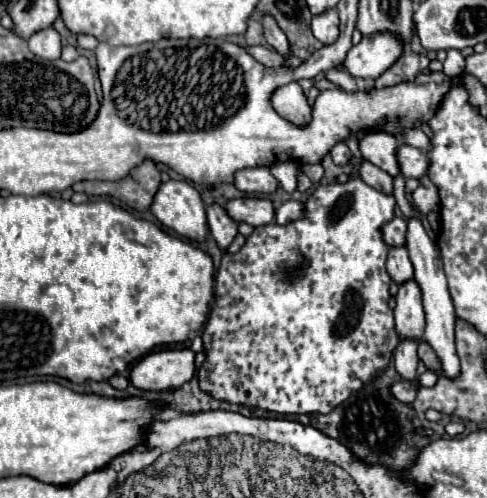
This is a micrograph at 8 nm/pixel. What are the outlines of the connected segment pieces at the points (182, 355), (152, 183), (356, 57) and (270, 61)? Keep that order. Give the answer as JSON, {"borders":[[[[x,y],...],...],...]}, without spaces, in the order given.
{"borders":[[[[162,350],[144,356],[130,374],[130,382],[146,392],[170,392],[190,382],[196,374],[194,352],[184,350]]],[[[144,162],[142,166],[134,168],[128,178],[120,182],[98,182],[86,180],[76,182],[72,188],[74,192],[84,192],[88,196],[110,196],[120,200],[122,204],[130,206],[136,212],[144,212],[152,206],[152,200],[160,188],[160,172],[156,164]]],[[[380,32],[364,36],[360,44],[352,46],[346,54],[344,68],[354,78],[378,78],[402,54],[402,42],[390,34]]],[[[246,46],[246,52],[250,52],[250,56],[254,56],[260,64],[270,66],[270,68],[280,68],[282,66],[282,56],[276,54],[274,50],[268,50],[264,46]]]]}

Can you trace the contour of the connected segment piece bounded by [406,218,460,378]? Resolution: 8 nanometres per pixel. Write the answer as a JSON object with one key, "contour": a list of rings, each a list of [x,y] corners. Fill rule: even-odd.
{"contour":[[[408,220],[408,234],[406,234],[406,250],[410,254],[410,260],[414,264],[414,280],[418,282],[420,290],[422,290],[422,302],[424,302],[424,312],[426,312],[426,330],[422,340],[426,340],[436,354],[442,360],[442,370],[448,378],[456,378],[460,372],[460,360],[456,356],[456,348],[454,348],[454,306],[452,306],[452,298],[448,294],[448,284],[446,284],[446,276],[442,270],[442,260],[440,260],[440,252],[436,242],[430,240],[430,236],[426,234],[424,226],[418,220]]]}

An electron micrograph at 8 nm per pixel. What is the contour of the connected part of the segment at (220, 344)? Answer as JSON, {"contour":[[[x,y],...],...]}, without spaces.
{"contour":[[[362,178],[348,180],[346,184],[318,186],[310,194],[310,198],[304,202],[302,218],[286,226],[278,226],[278,224],[258,226],[246,238],[246,244],[242,246],[240,252],[224,254],[218,274],[216,274],[214,304],[210,310],[208,324],[204,326],[204,332],[202,332],[206,362],[198,370],[200,390],[222,402],[242,404],[248,408],[262,408],[262,410],[278,412],[278,414],[330,414],[338,404],[346,402],[354,392],[358,392],[358,388],[374,380],[376,374],[382,374],[390,366],[394,348],[398,346],[398,336],[394,332],[394,316],[388,306],[388,300],[390,300],[390,276],[386,272],[388,246],[382,238],[382,226],[394,218],[394,206],[396,206],[394,196],[374,190]]]}

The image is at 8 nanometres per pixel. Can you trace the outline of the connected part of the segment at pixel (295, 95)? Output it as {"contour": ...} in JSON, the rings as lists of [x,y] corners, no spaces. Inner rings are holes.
{"contour":[[[290,82],[286,86],[276,88],[270,96],[270,102],[272,102],[274,110],[282,118],[290,120],[292,124],[306,126],[312,118],[312,108],[306,102],[306,96],[304,96],[300,84],[296,84],[296,82]]]}

